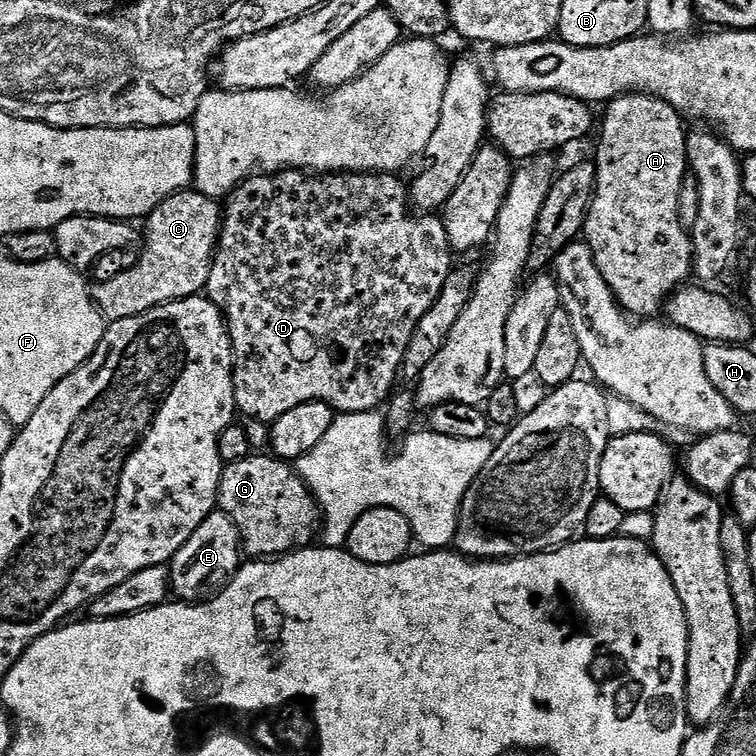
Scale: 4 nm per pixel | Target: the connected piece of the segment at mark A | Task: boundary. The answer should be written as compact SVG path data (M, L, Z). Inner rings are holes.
M618 96L608 101L603 112L600 145L594 159L594 191L584 218L582 240L592 252L593 262L616 303L633 317L652 318L663 309L665 300L687 281L684 279L693 275L689 233L678 220L679 196L688 163L686 128L680 125L680 114L655 96Z

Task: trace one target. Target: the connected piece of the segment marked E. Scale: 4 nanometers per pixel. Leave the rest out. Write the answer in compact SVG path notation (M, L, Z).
M209 511L201 524L187 533L184 545L170 561L170 588L184 602L200 602L211 597L221 586L228 583L233 572L240 567L242 557L240 530L225 512Z

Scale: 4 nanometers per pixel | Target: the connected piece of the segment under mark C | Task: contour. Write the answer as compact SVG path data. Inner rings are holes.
M181 190L161 200L146 217L144 253L136 264L91 289L92 303L105 321L142 314L146 310L195 296L205 285L214 247L220 235L222 208L213 197L195 190Z

